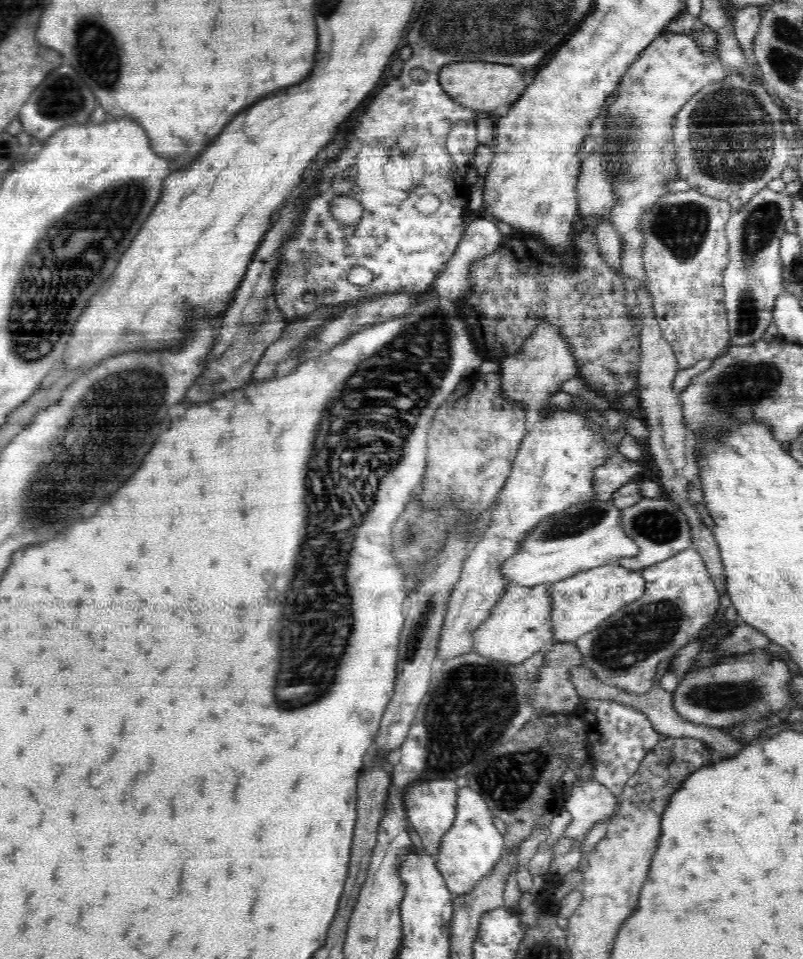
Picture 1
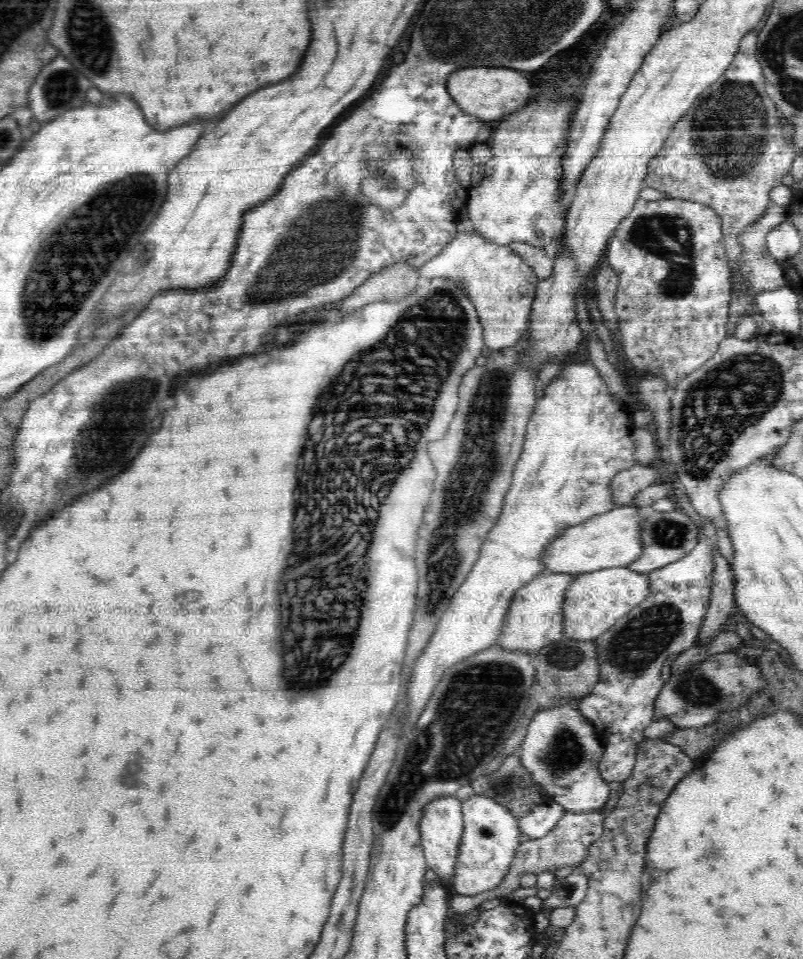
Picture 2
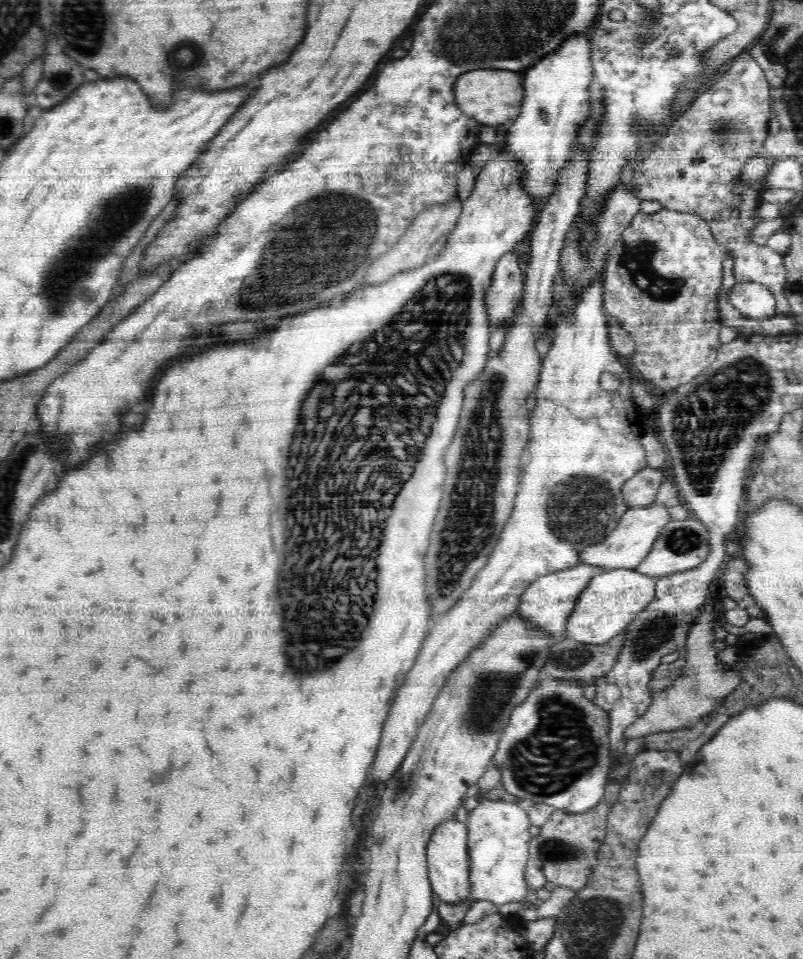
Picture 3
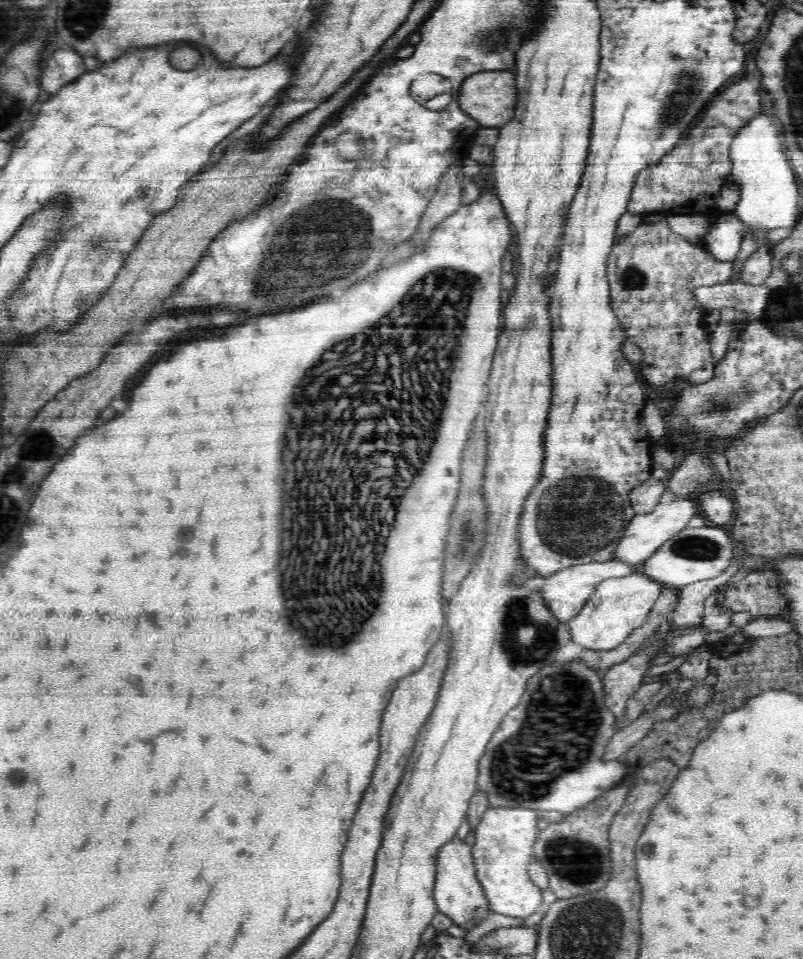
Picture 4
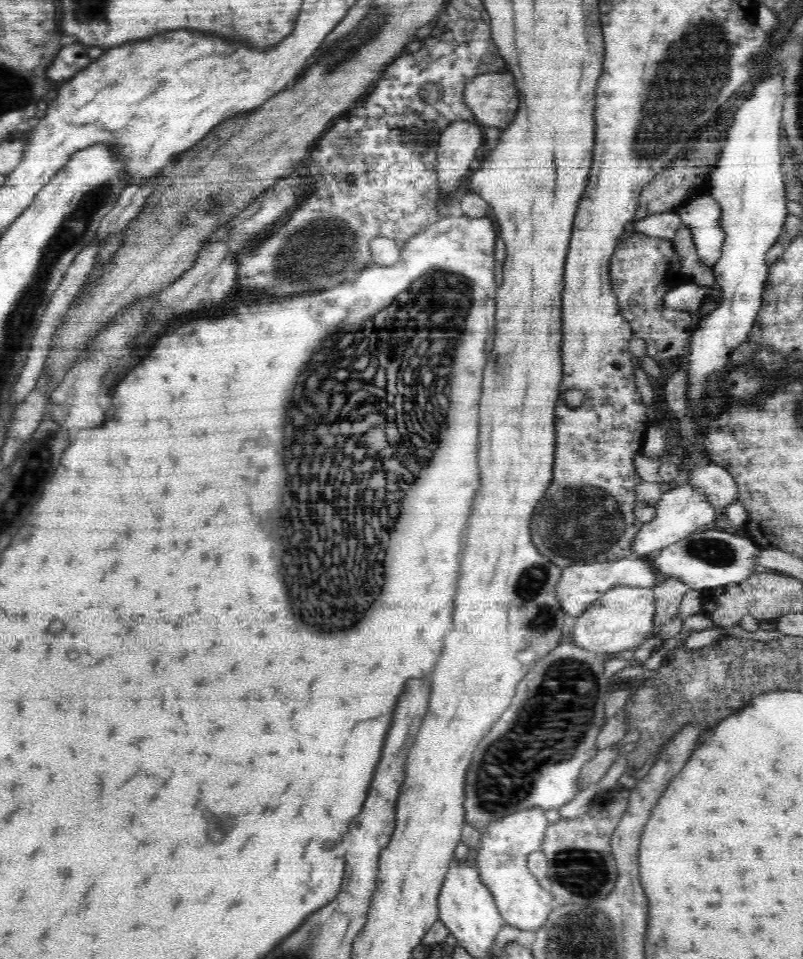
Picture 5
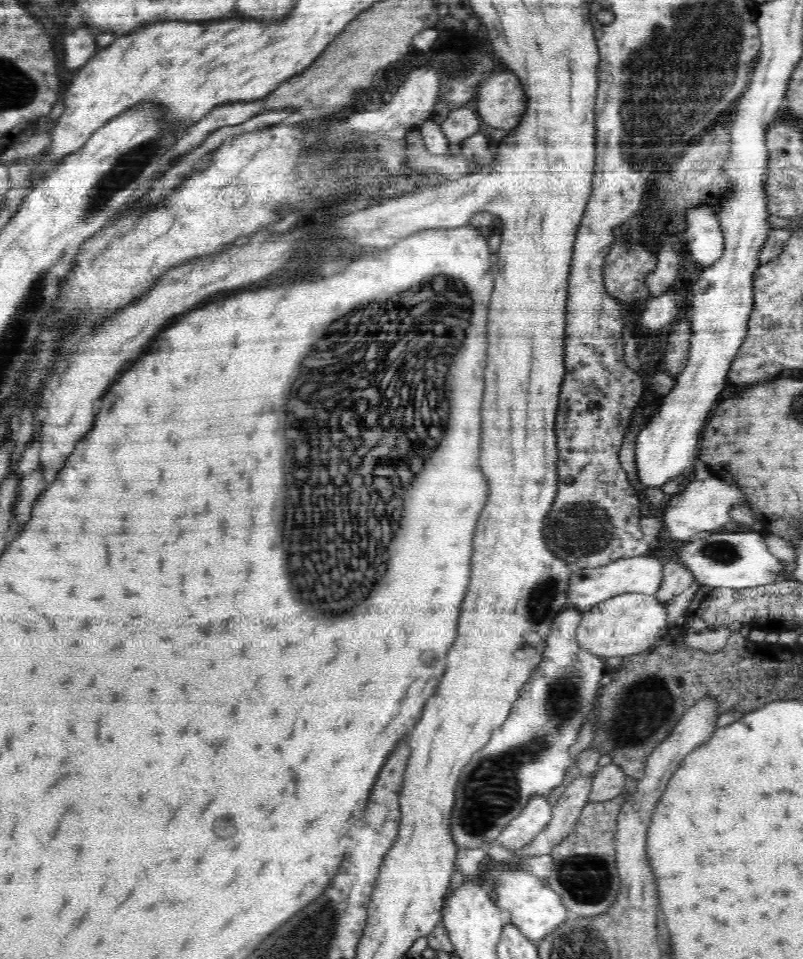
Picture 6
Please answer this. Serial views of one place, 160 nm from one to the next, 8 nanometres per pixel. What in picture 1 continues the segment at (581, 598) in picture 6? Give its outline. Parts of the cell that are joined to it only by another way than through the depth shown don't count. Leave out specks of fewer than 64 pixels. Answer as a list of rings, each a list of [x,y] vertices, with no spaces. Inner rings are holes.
[[[513,584],[492,608],[490,616],[472,633],[472,651],[478,655],[512,664],[520,664],[554,641],[550,585],[526,588]]]

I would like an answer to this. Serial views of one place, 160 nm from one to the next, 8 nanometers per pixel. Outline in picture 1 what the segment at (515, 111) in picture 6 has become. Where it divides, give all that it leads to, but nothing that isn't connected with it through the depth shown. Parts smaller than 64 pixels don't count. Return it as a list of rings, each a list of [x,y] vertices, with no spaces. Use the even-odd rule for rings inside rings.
[[[452,62],[440,68],[439,83],[450,99],[456,101],[459,105],[478,111],[480,113],[491,113],[506,104],[510,106],[520,99],[529,84],[522,76],[524,72],[520,68],[508,66],[506,64],[490,64],[488,62]]]

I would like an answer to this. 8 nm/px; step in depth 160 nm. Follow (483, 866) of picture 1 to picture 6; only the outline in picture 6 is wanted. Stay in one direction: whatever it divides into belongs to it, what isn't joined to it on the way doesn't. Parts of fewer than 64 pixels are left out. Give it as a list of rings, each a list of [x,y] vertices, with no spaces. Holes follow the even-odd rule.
[[[534,795],[520,814],[508,822],[508,826],[502,830],[495,842],[514,852],[520,850],[548,826],[551,818],[552,806],[548,802],[548,797]],[[494,869],[488,872],[496,879],[493,892],[497,894],[497,906],[502,911],[508,911],[511,914],[512,924],[516,925],[520,932],[530,940],[536,940],[539,943],[568,919],[568,909],[564,907],[562,899],[550,886],[544,886],[540,879],[534,878],[526,870],[500,870],[497,872]]]

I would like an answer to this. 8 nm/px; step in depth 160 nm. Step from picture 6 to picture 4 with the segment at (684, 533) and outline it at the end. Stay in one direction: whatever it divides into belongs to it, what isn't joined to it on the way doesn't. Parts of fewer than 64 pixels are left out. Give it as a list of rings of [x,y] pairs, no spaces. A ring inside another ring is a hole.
[[[666,490],[652,512],[635,514],[634,518],[630,520],[630,524],[625,527],[624,536],[616,544],[616,550],[612,552],[614,559],[630,564],[635,568],[640,567],[666,540],[670,540],[672,536],[676,536],[684,528],[688,528],[688,522],[694,516],[699,515],[701,512],[694,499],[676,497],[672,492]]]

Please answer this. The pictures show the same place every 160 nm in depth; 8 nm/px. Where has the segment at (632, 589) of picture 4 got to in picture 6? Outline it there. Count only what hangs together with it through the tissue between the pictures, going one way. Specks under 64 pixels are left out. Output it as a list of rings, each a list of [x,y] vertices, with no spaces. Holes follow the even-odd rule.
[[[628,592],[596,604],[595,607],[584,612],[576,630],[576,640],[582,649],[589,650],[596,656],[625,657],[650,648],[665,628],[667,624],[664,604],[652,595]]]

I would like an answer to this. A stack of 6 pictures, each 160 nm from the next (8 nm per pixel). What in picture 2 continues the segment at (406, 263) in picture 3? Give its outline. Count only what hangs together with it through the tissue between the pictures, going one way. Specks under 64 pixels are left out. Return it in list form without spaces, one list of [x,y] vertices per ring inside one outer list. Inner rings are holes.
[[[391,264],[372,274],[342,302],[342,312],[354,312],[374,300],[400,300],[418,286],[419,270],[407,264]]]

